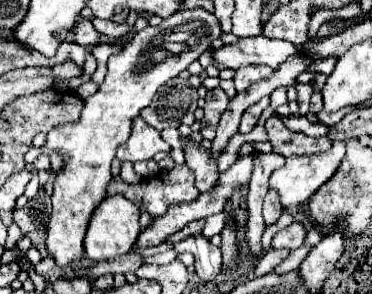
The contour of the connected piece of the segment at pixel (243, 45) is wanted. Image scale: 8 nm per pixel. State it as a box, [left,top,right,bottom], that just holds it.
[212,36,302,70]

